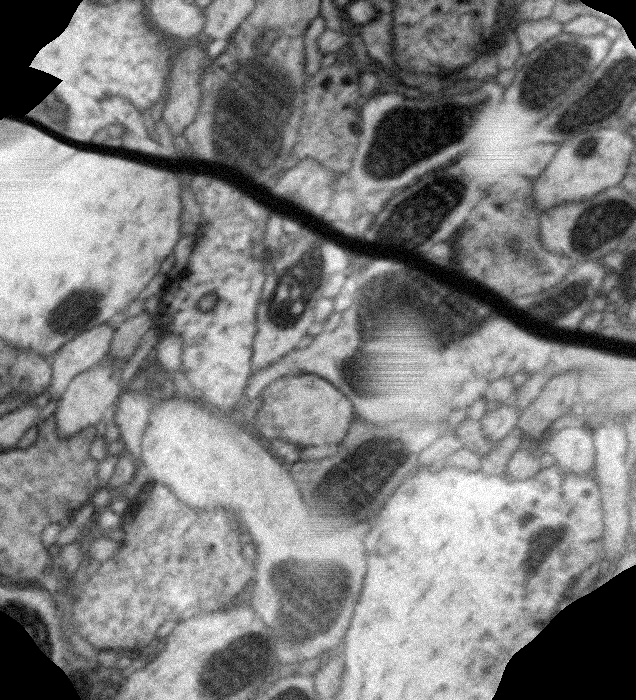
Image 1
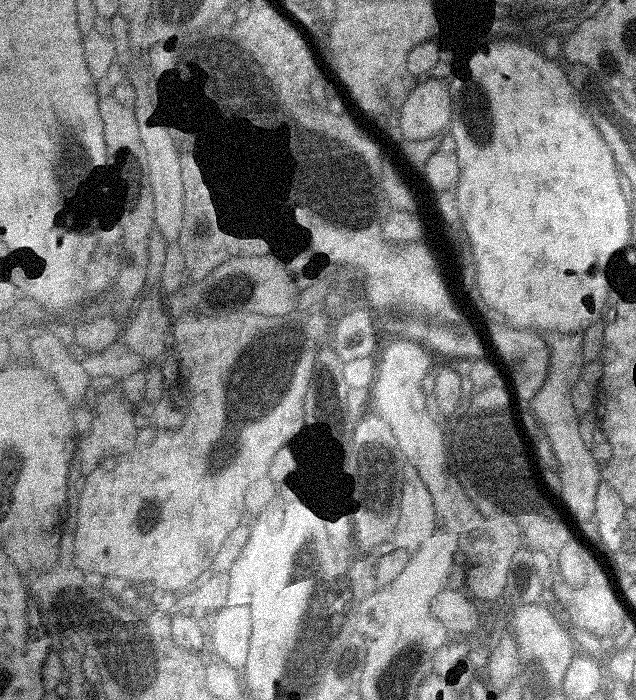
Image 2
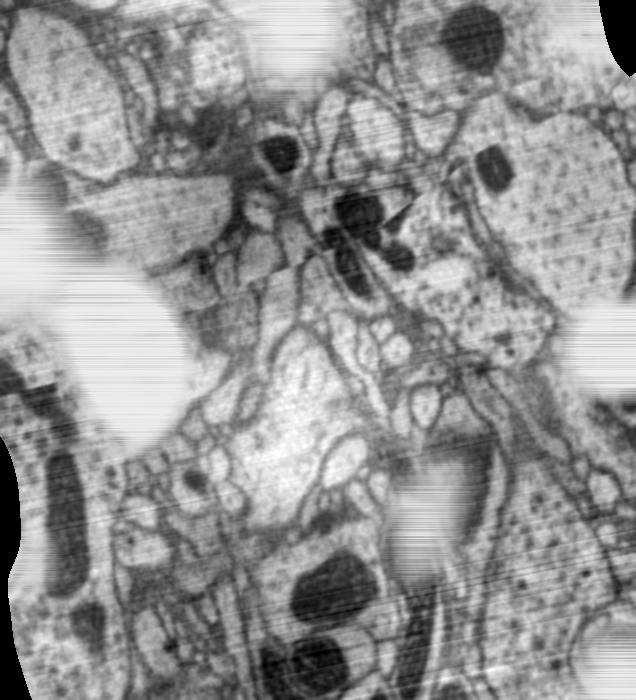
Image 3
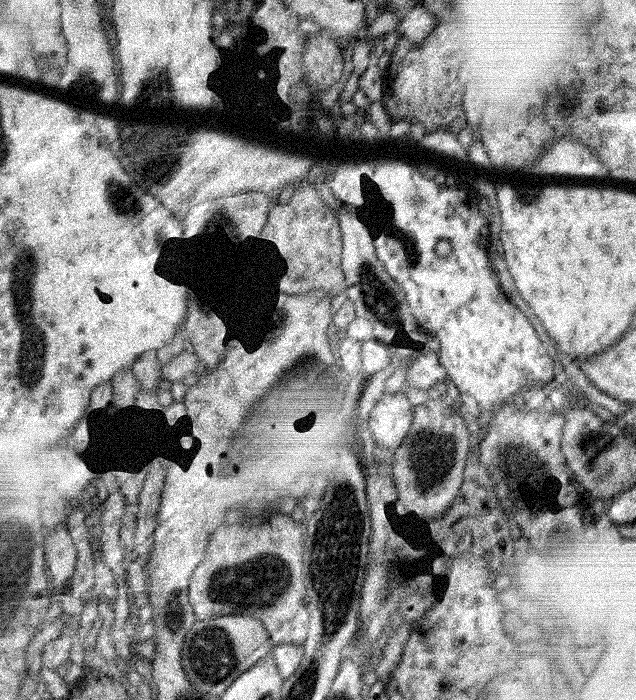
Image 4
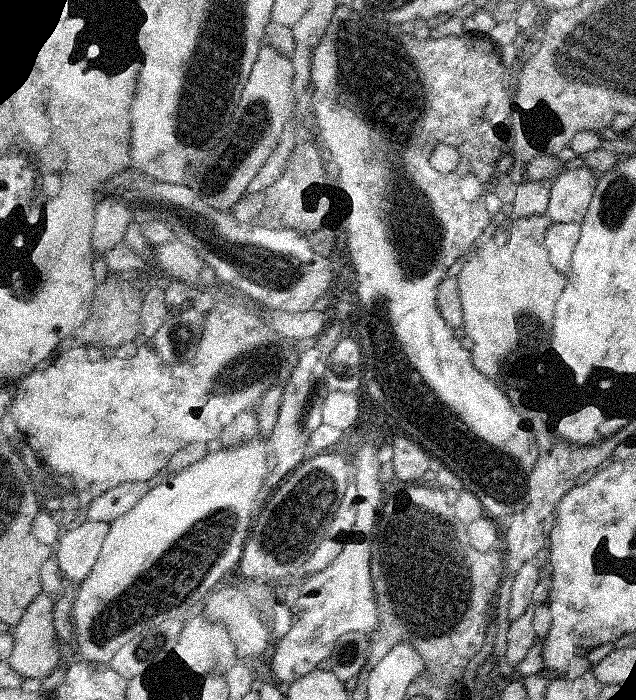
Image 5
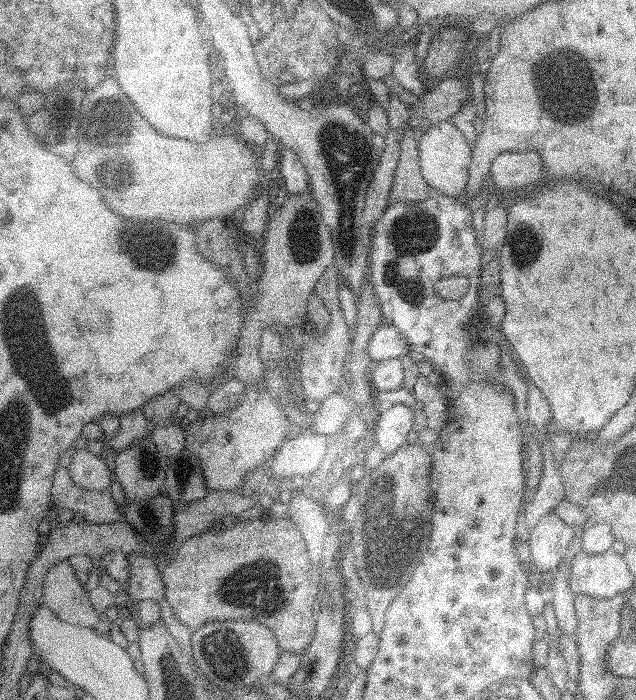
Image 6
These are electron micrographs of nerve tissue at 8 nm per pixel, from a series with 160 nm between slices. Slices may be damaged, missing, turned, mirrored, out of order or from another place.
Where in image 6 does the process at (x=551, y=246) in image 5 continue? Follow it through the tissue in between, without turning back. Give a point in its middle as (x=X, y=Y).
(x=513, y=171)

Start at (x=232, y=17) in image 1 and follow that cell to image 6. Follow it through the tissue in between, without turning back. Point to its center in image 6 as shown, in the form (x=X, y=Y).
(x=604, y=576)

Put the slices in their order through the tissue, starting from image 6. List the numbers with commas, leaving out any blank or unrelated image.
6, 3, 4, 1, 2, 5

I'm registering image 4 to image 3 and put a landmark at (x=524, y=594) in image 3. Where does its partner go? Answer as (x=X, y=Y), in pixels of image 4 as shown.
(x=434, y=636)

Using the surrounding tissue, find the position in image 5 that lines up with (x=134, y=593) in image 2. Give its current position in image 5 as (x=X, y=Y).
(x=41, y=475)

